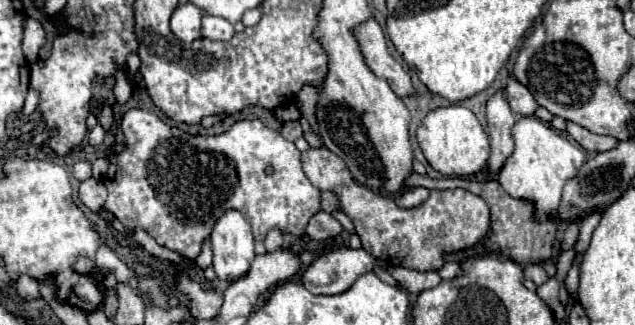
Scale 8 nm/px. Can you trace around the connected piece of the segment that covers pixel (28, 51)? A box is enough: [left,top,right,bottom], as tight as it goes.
[22,18,46,64]

